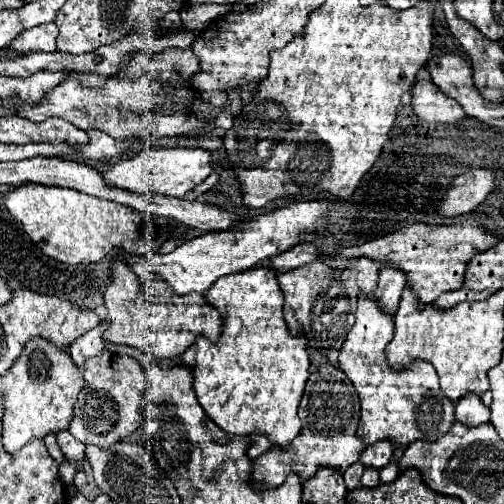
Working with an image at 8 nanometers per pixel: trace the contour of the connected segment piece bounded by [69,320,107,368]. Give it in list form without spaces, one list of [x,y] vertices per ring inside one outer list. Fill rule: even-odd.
[[[101,320],[101,324],[89,332],[85,332],[79,340],[75,340],[75,344],[69,346],[69,352],[71,352],[71,358],[75,360],[75,364],[81,368],[83,360],[87,356],[97,356],[105,342],[103,342],[103,328],[107,326],[107,320]]]

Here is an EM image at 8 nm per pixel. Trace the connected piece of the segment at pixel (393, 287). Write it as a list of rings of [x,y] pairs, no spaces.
[[[383,264],[381,266],[379,284],[377,284],[373,296],[379,300],[381,308],[387,314],[395,314],[405,282],[407,282],[407,274],[401,268],[395,268],[393,264]]]

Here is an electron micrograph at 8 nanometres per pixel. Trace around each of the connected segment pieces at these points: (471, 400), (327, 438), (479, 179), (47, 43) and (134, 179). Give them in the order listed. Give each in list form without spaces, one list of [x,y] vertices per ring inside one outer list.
[[[463,396],[463,400],[455,404],[455,418],[467,426],[477,426],[489,420],[489,408],[479,396]]]
[[[323,364],[311,372],[305,384],[305,396],[299,406],[299,418],[303,422],[301,432],[287,448],[271,448],[255,460],[253,480],[261,488],[283,484],[289,472],[297,472],[301,480],[307,480],[317,472],[319,466],[333,466],[345,472],[345,468],[355,464],[365,450],[363,440],[357,436],[359,396],[339,366]]]
[[[475,168],[467,174],[457,176],[441,202],[439,212],[443,216],[473,212],[481,202],[485,202],[487,194],[495,190],[495,180],[495,170],[489,168]]]
[[[49,22],[43,26],[23,30],[23,34],[17,36],[7,46],[7,50],[13,54],[25,54],[25,52],[33,52],[33,50],[51,52],[51,50],[55,50],[55,38],[57,38],[57,26],[53,22]]]
[[[144,146],[139,154],[129,160],[117,162],[105,172],[105,180],[111,186],[127,188],[143,194],[167,194],[183,198],[213,172],[213,154],[205,148],[150,148]]]

